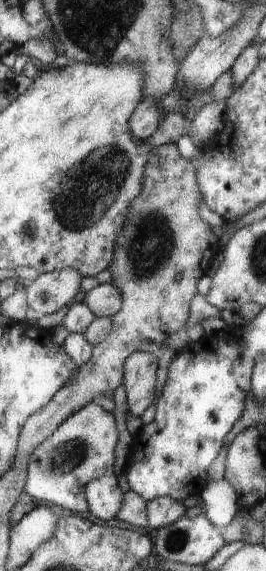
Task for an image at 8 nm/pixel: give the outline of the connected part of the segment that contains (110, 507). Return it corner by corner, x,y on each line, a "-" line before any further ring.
115,474
99,477
87,484
85,488
86,500
89,511
103,521
110,521
117,517
121,503
123,503
123,492
117,485

